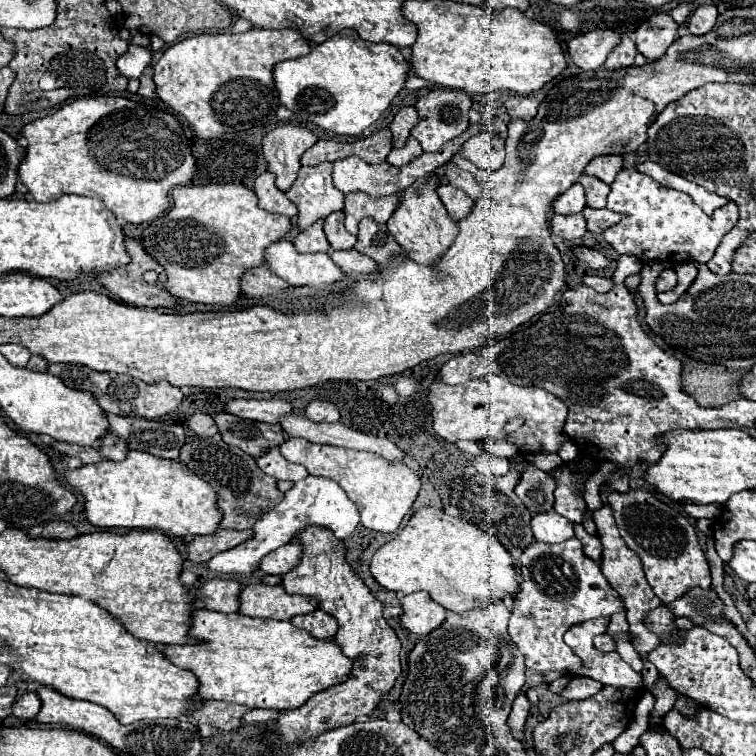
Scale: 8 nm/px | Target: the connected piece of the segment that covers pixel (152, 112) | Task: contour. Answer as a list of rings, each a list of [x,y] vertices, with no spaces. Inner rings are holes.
[[[84,97],[64,105],[54,115],[36,119],[26,125],[22,135],[28,141],[26,157],[20,163],[20,179],[36,201],[54,201],[66,193],[100,197],[104,205],[116,213],[122,231],[126,223],[138,225],[154,221],[170,209],[170,191],[186,185],[198,173],[196,159],[186,141],[180,121],[146,103],[136,103],[124,97]]]

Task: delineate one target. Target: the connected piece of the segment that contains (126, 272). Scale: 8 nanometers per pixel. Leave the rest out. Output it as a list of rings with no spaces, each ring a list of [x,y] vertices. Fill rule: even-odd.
[[[126,239],[126,249],[128,249],[128,253],[130,253],[130,257],[132,257],[130,265],[122,267],[122,269],[114,269],[114,273],[102,273],[102,275],[98,275],[98,277],[96,277],[98,283],[102,283],[108,291],[112,291],[116,297],[120,297],[120,299],[122,299],[124,303],[128,303],[128,305],[138,305],[138,307],[166,307],[166,309],[178,309],[178,307],[182,307],[184,301],[180,301],[178,297],[170,295],[170,291],[166,289],[166,271],[164,271],[164,267],[158,265],[158,263],[144,251],[144,247],[142,247],[138,241],[134,241],[134,239]],[[146,271],[156,271],[156,273],[158,273],[158,283],[156,283],[156,285],[144,283],[142,275],[144,275]]]

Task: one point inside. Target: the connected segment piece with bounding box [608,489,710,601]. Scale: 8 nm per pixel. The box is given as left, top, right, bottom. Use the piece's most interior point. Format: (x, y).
(668, 545)

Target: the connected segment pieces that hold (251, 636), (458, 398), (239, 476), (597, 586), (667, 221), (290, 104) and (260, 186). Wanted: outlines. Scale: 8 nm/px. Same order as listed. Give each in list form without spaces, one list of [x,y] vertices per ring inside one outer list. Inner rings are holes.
[[[200,609],[192,615],[192,629],[190,635],[206,641],[202,645],[168,645],[160,647],[166,657],[182,669],[190,669],[196,673],[200,681],[198,695],[208,701],[230,701],[230,703],[242,703],[250,707],[262,707],[262,709],[296,709],[302,707],[314,693],[326,691],[332,685],[344,683],[350,677],[352,671],[352,659],[342,653],[338,645],[334,645],[332,639],[318,641],[308,631],[298,629],[290,625],[290,621],[276,621],[276,619],[252,619],[242,613],[218,613]]]
[[[488,375],[462,385],[446,385],[436,381],[428,395],[432,403],[432,427],[438,437],[456,443],[460,439],[484,441],[488,437],[506,437],[520,453],[556,453],[568,439],[562,433],[562,425],[568,415],[568,407],[556,395],[538,387],[516,387],[498,375]],[[510,417],[524,417],[524,425],[514,435],[504,435],[504,423]]]
[[[200,439],[194,443],[186,443],[186,449],[180,453],[180,461],[192,469],[194,473],[202,475],[218,493],[218,507],[224,513],[220,527],[226,529],[252,529],[252,525],[268,511],[272,511],[282,493],[278,491],[278,479],[262,473],[254,461],[254,457],[246,455],[238,447],[230,447],[224,441],[214,439]]]
[[[576,537],[558,545],[538,541],[530,543],[520,557],[520,573],[522,591],[514,599],[514,613],[510,617],[508,633],[526,657],[526,667],[538,673],[552,669],[578,669],[578,657],[570,653],[570,647],[564,643],[562,635],[578,621],[610,617],[624,611],[622,599],[602,575],[600,565],[582,553],[582,545]]]
[[[634,167],[622,169],[614,183],[610,185],[608,209],[622,215],[620,223],[606,229],[604,239],[620,253],[636,255],[640,261],[702,261],[708,263],[714,257],[716,247],[722,237],[738,223],[738,207],[734,203],[716,209],[712,215],[706,215],[690,195],[662,187],[648,175],[642,175]]]
[[[344,29],[324,41],[322,45],[312,47],[312,51],[300,59],[282,61],[274,69],[276,89],[280,93],[280,103],[294,113],[300,113],[302,119],[314,123],[336,135],[360,135],[366,127],[378,121],[378,117],[392,105],[394,97],[402,91],[408,79],[410,63],[404,59],[398,47],[388,43],[368,43],[358,37],[352,29]]]
[[[266,171],[262,173],[256,183],[254,183],[254,191],[260,199],[260,207],[266,209],[266,211],[274,211],[274,213],[280,213],[280,215],[286,215],[286,217],[296,217],[298,215],[298,207],[286,197],[284,191],[280,191],[276,187],[276,177],[274,173]]]

